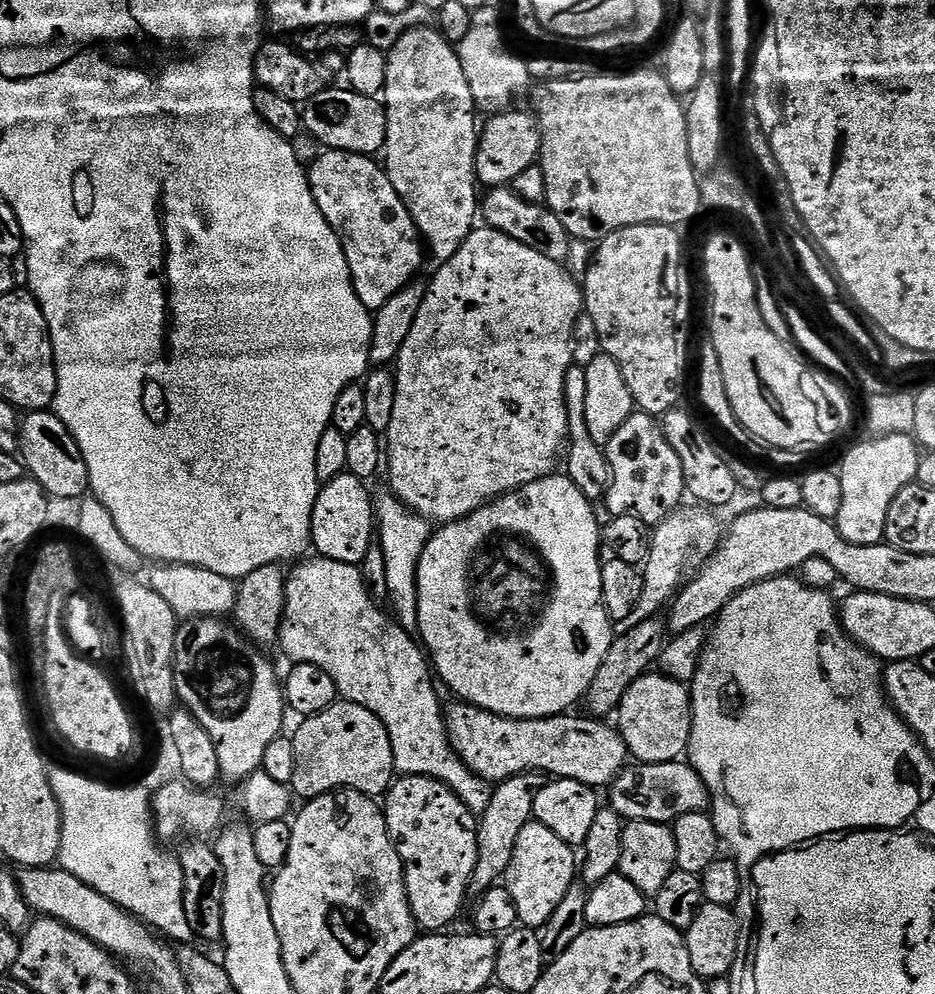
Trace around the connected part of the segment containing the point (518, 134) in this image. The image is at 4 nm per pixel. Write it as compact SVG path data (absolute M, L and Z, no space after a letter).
M509 110L500 115L493 115L488 125L483 125L476 146L476 179L485 189L511 186L514 178L522 174L522 170L530 170L532 164L540 158L542 134L540 122L535 115L528 112Z

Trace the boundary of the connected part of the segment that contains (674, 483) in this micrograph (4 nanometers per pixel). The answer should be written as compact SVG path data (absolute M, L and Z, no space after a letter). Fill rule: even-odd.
M633 411L622 430L610 438L606 445L608 465L612 471L612 485L608 487L606 505L616 516L633 516L644 524L655 526L681 507L680 499L685 499L682 462L674 454L674 446L666 442L666 434L657 417L647 412Z

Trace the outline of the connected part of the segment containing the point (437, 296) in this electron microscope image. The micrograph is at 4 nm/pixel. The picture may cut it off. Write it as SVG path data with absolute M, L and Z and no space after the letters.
M477 226L473 228L471 234L466 238L466 242L462 242L462 246L458 250L458 254L454 254L454 258L443 261L439 265L440 268L432 276L432 281L427 281L426 291L424 293L424 301L418 310L418 318L414 318L414 326L410 326L410 335L406 338L406 342L402 342L402 350L400 355L394 361L394 375L396 377L396 397L394 398L394 418L390 418L390 426L386 433L386 472L388 468L388 480L390 491L397 497L406 507L411 508L419 516L423 516L429 522L435 522L437 525L443 526L466 518L474 510L478 510L483 504L489 504L491 500L497 500L499 496L505 496L508 492L518 490L522 486L526 486L530 482L538 482L543 476L553 475L557 471L556 459L561 459L562 449L565 447L568 439L568 423L566 422L566 402L563 398L563 386L566 381L566 372L569 367L574 364L572 358L572 335L576 332L576 323L580 320L580 312L585 311L584 294L581 285L564 269L565 265L558 260L546 258L546 254L538 254L538 250L530 250L530 246L526 246L522 242L518 242L514 238L510 238L506 234L502 234L498 230L487 226Z

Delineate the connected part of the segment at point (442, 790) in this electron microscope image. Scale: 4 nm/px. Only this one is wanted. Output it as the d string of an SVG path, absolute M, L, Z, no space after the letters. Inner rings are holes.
M400 776L393 779L382 800L384 821L400 861L404 864L404 885L412 917L425 933L436 934L452 924L464 908L464 899L470 896L474 866L478 862L477 817L454 794L450 786L429 776Z

